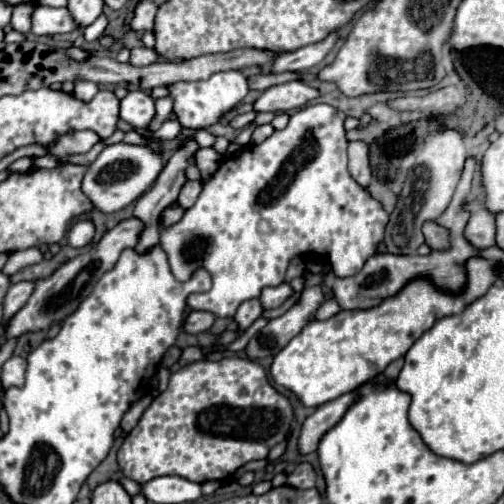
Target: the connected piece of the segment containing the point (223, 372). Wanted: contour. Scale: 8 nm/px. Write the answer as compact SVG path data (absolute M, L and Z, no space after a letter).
M195 361L175 371L169 379L169 387L147 407L117 453L119 467L125 477L137 481L139 485L163 475L179 475L193 483L223 481L231 477L241 465L255 459L267 459L269 451L285 439L291 419L291 403L269 385L265 369L255 361Z

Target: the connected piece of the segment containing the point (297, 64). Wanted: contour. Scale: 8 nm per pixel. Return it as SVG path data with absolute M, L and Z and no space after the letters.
M331 33L323 43L315 43L311 47L301 47L295 53L281 55L273 61L271 73L283 73L283 71L305 71L317 63L323 61L323 57L329 53L329 49L335 45L337 33Z

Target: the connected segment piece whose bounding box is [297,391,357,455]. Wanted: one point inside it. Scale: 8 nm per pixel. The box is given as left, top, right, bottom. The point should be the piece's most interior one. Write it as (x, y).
(323, 418)

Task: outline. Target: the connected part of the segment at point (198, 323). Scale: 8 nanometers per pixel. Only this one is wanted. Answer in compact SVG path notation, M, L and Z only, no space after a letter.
M191 311L183 323L183 331L185 333L201 333L207 331L215 321L215 315L207 313L207 311Z

